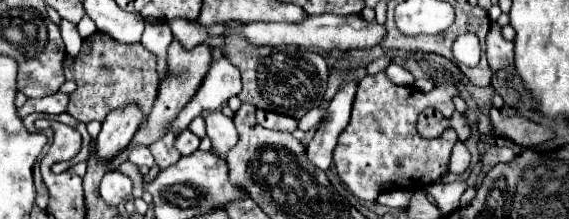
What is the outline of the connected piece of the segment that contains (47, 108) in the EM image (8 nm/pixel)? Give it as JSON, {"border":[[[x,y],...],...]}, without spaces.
{"border":[[[55,93],[55,95],[43,97],[43,99],[27,99],[25,105],[23,105],[17,113],[19,113],[19,117],[27,117],[29,113],[59,115],[59,113],[67,111],[67,103],[69,103],[69,95],[65,95],[65,93]]]}

